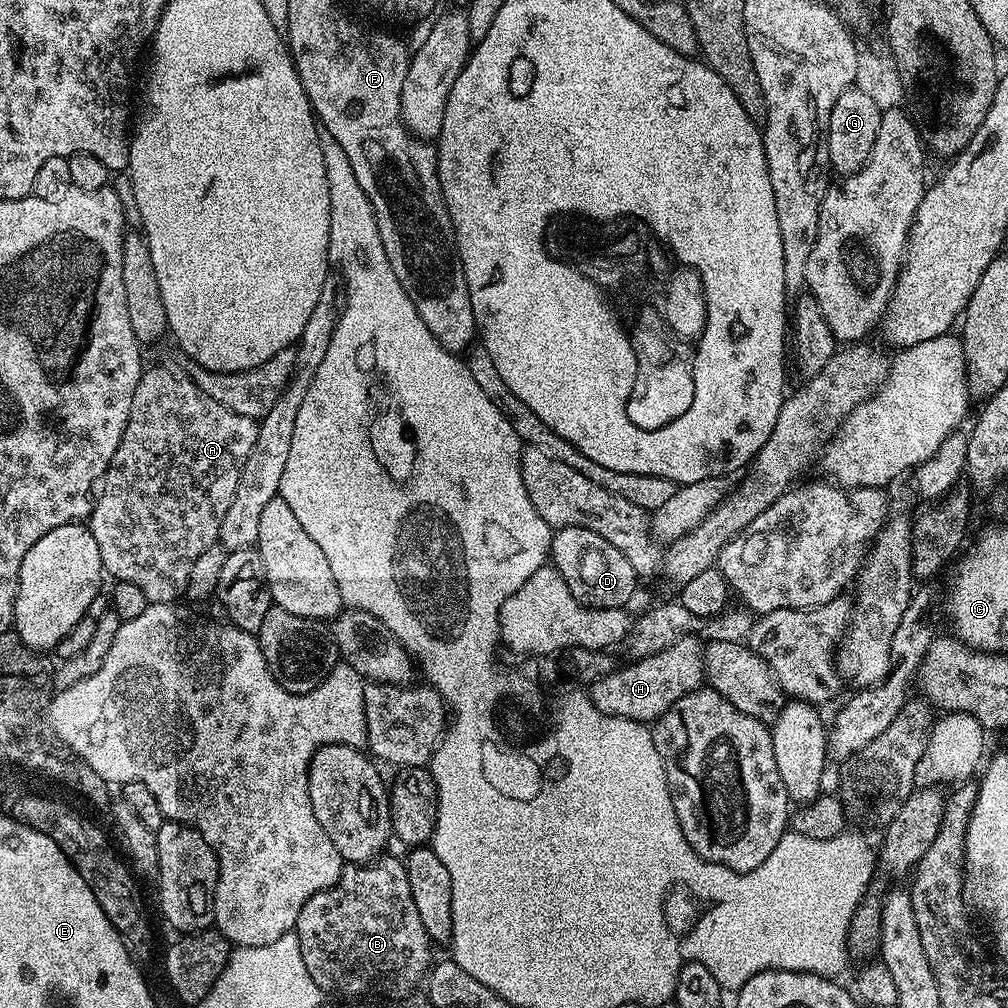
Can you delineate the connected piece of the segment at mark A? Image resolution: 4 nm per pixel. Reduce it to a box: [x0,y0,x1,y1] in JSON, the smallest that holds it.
[90,367,259,604]

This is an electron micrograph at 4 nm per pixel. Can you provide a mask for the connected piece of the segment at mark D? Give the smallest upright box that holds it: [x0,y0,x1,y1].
[551,526,638,608]

